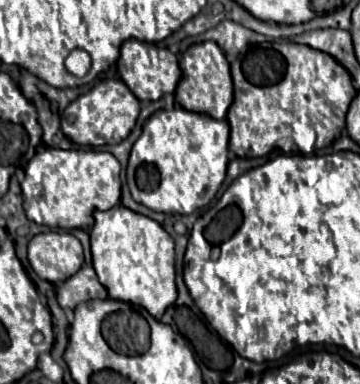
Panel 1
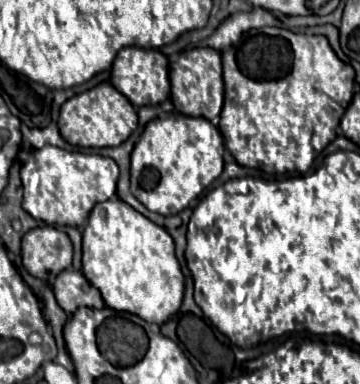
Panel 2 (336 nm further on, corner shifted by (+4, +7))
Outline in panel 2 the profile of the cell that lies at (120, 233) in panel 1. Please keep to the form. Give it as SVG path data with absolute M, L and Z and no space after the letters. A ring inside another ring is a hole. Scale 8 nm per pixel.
M105 200L91 210L89 222L83 230L83 270L81 272L89 280L89 284L93 284L101 292L109 308L117 312L135 314L145 322L153 322L161 326L163 322L171 320L179 312L183 302L185 276L175 258L173 238L165 228L153 224L123 200Z

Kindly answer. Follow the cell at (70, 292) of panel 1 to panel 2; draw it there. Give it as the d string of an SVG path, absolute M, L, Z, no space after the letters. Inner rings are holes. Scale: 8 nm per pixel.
M75 270L61 272L53 284L53 292L55 292L57 304L67 314L73 314L79 306L89 306L89 308L103 308L105 306L99 290L93 288L87 282L87 278Z

